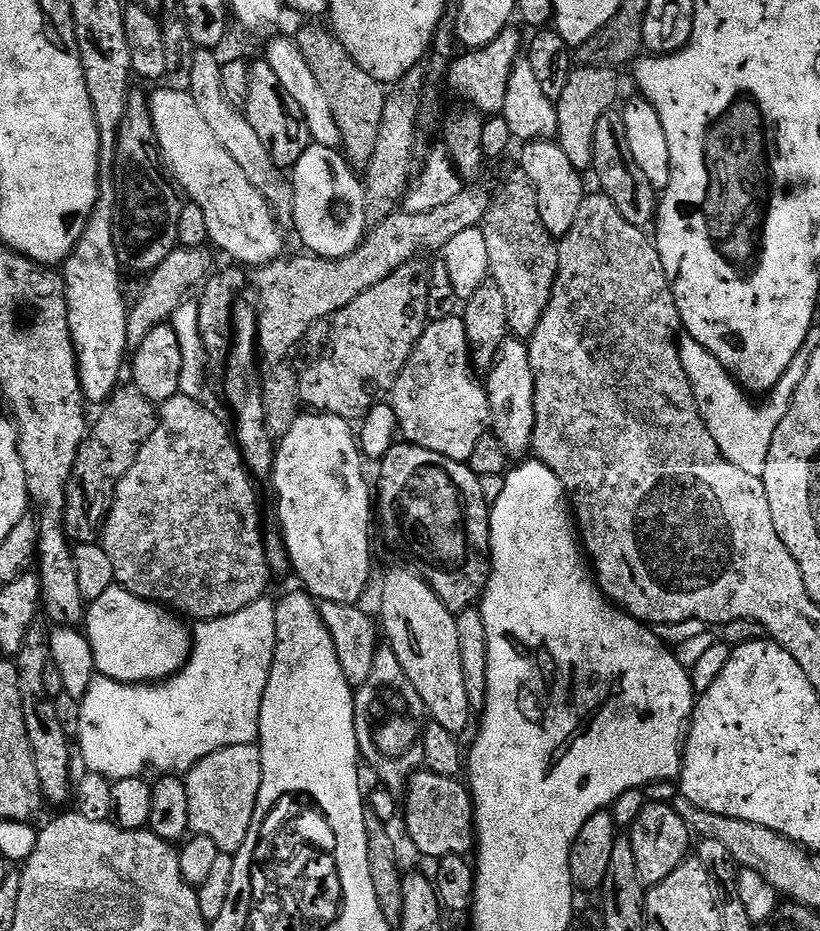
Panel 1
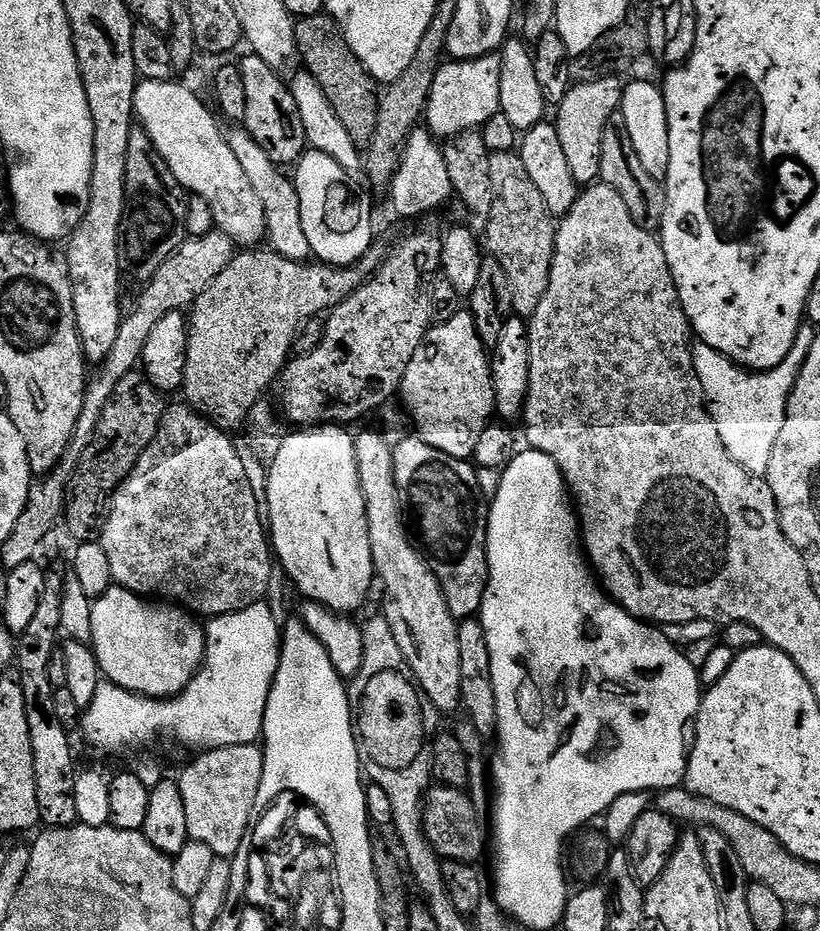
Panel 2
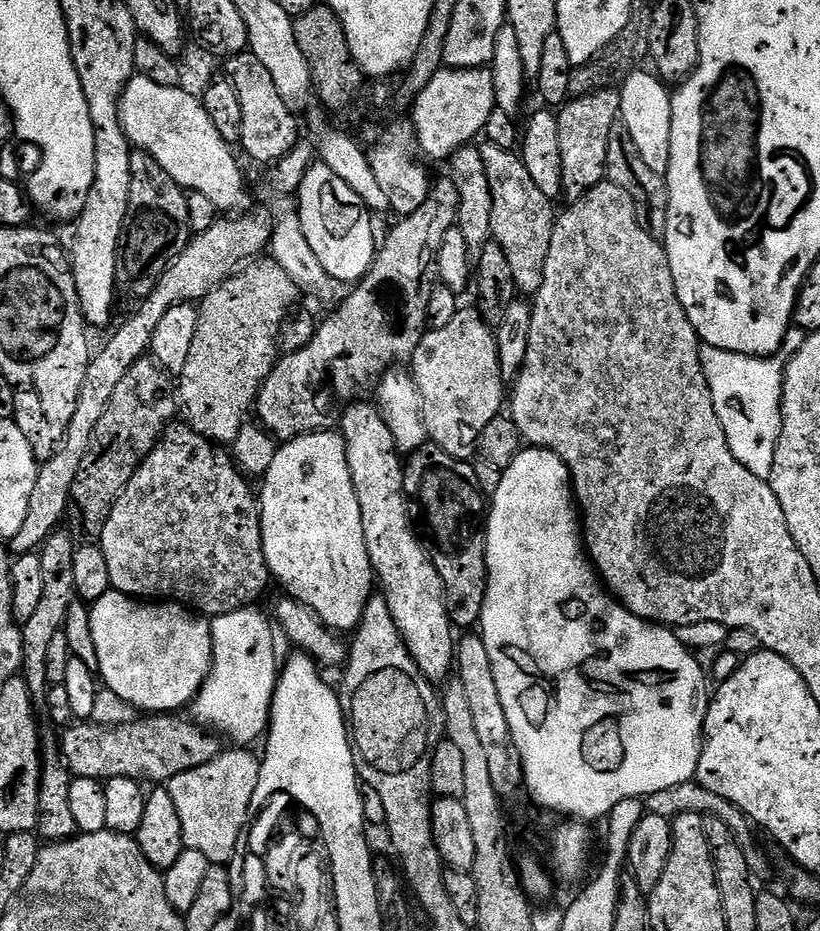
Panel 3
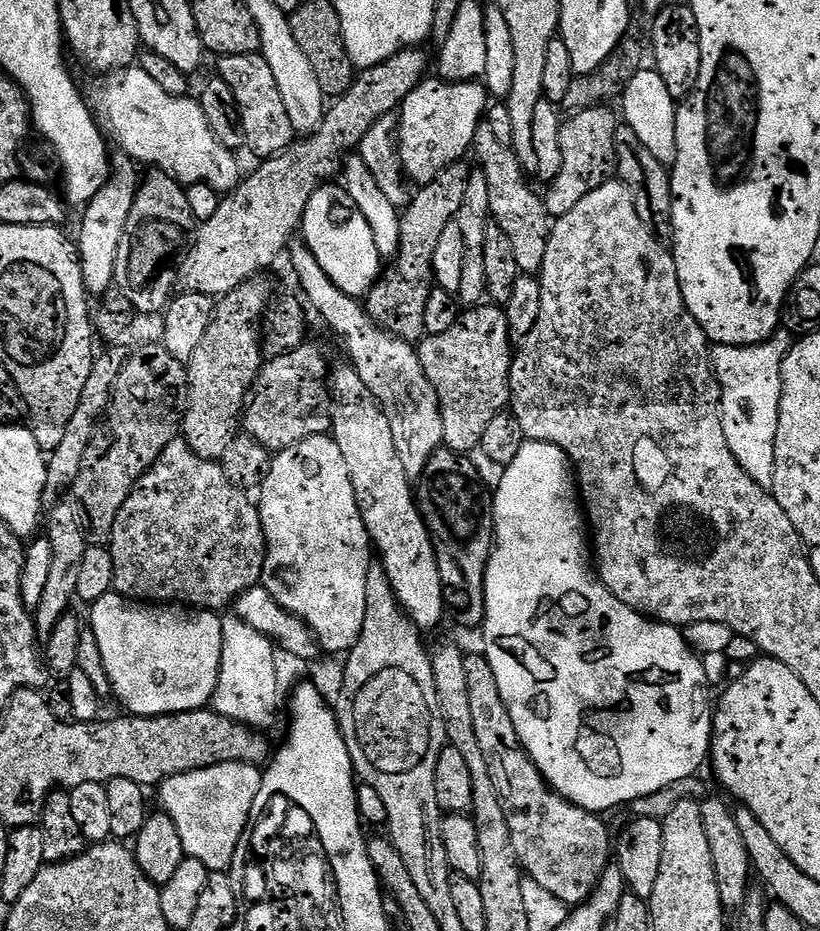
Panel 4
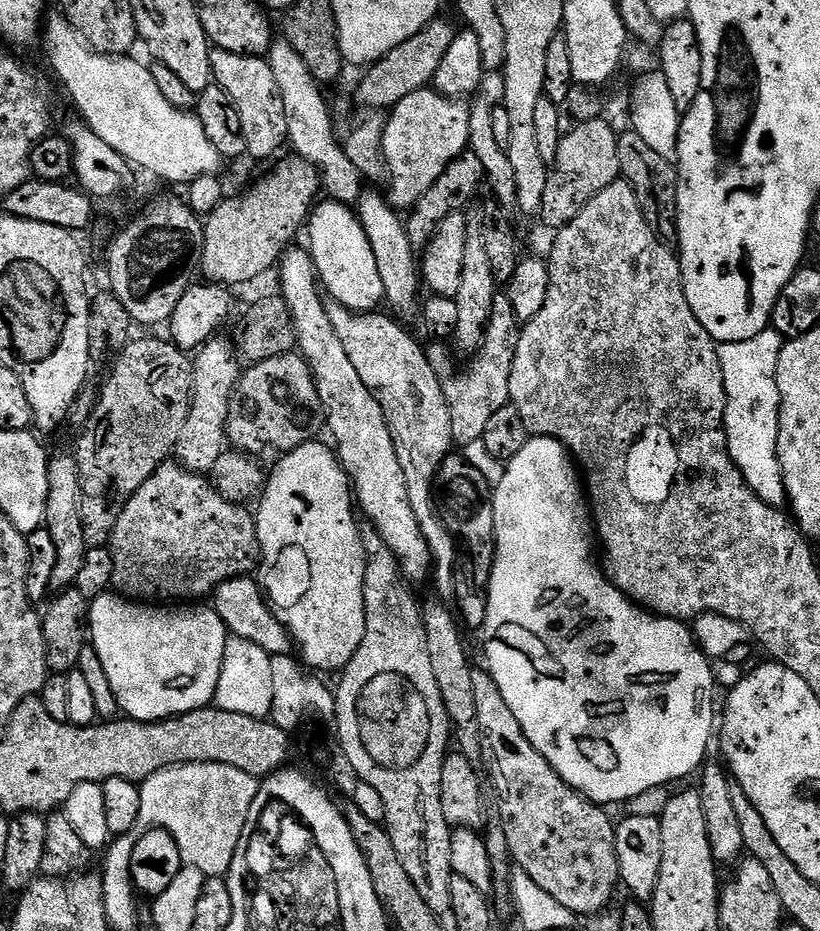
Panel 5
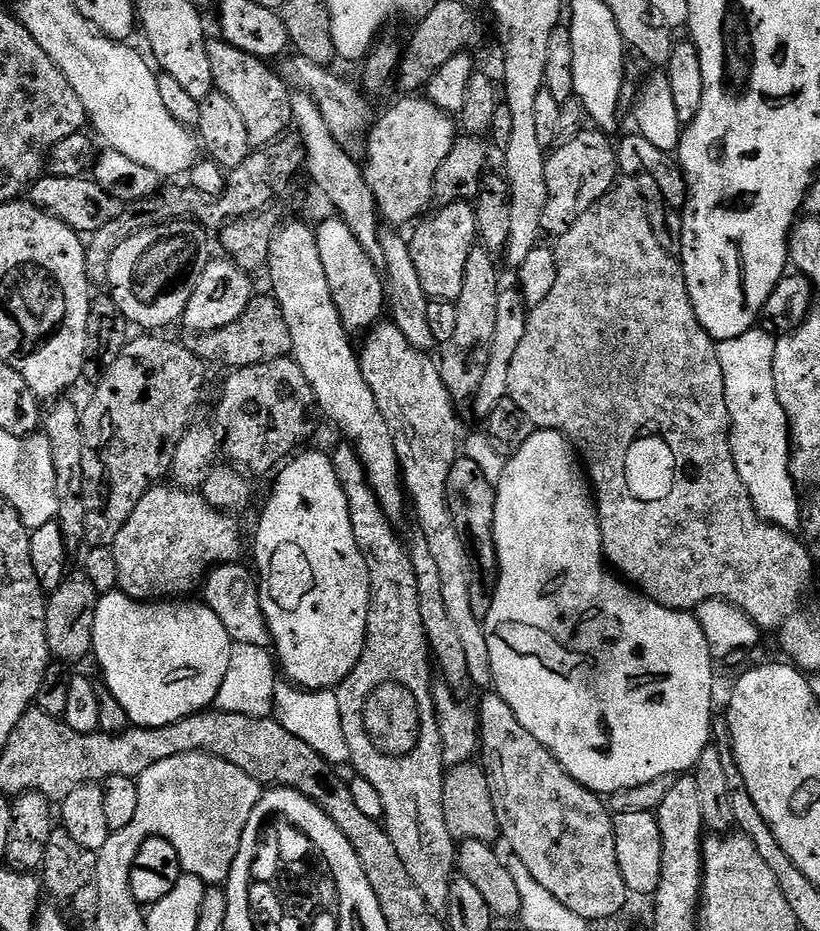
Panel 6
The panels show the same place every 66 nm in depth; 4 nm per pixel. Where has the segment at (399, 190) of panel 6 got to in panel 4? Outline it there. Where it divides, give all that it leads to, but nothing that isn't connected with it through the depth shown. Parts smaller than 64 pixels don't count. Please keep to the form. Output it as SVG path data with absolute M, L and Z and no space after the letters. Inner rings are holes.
M425 78L398 109L398 159L407 179L413 185L423 186L444 169L463 161L489 107L490 97L483 83L467 80L452 84Z

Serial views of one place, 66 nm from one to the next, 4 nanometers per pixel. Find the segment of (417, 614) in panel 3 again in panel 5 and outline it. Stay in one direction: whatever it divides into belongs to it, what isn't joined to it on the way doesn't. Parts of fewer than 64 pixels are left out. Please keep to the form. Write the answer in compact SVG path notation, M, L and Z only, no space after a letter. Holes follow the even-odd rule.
M289 247L280 257L278 265L278 292L292 311L296 348L316 377L316 389L326 413L326 428L327 431L332 431L332 436L336 439L335 451L340 465L350 477L354 500L363 519L372 524L374 530L378 530L382 542L386 542L386 546L394 550L394 558L398 558L398 566L404 571L404 577L413 585L419 586L424 579L429 579L433 571L432 556L410 506L406 479L402 474L402 466L398 463L398 450L394 450L394 438L390 434L386 414L382 406L378 406L374 394L366 390L366 382L358 378L358 370L354 370L346 349L342 342L338 342L338 334L334 334L330 314L326 314L324 309L326 300L318 283L312 253L307 247L296 247Z

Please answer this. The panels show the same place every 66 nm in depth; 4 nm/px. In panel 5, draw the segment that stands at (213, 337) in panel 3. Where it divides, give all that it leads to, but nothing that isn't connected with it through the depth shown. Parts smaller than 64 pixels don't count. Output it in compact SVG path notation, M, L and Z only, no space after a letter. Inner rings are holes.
M213 338L195 353L192 365L192 405L186 414L186 426L178 434L175 459L190 472L210 474L218 458L229 447L228 411L232 392L242 375L242 360L233 341Z

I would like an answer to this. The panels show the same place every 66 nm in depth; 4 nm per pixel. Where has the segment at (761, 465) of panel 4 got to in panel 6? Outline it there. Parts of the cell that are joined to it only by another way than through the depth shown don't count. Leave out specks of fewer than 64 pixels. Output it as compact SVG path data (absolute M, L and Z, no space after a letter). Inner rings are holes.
M757 326L738 338L721 340L716 345L718 362L722 362L722 378L726 386L726 406L730 421L730 439L734 466L738 466L738 478L742 478L742 486L750 494L756 512L769 524L777 528L789 530L799 529L802 496L799 496L798 485L792 477L792 454L790 451L790 437L788 435L788 419L778 402L778 394L774 386L774 350L777 337L773 333L765 332Z

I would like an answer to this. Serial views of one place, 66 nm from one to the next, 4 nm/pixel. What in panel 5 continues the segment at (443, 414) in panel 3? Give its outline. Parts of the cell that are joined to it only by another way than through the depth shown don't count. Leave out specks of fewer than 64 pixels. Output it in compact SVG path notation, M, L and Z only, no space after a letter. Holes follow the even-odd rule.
M497 294L488 324L484 327L484 341L480 351L469 359L472 361L465 372L456 372L456 364L452 361L453 353L448 353L443 343L432 342L427 345L428 361L430 366L434 366L434 374L438 374L440 385L446 394L446 402L450 406L452 438L457 445L472 444L475 440L476 443L483 441L484 431L492 415L498 414L502 406L510 403L510 370L514 366L521 327L507 295Z

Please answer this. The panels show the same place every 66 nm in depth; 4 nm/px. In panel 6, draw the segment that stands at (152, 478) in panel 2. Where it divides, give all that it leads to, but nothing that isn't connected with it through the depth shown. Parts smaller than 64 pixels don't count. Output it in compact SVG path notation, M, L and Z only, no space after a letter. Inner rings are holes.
M154 486L144 495L142 502L138 502L138 506L134 506L134 514L130 514L130 518L126 518L126 522L122 526L122 530L118 530L118 538L114 538L111 550L117 563L117 582L119 591L126 593L131 600L143 600L145 602L164 602L169 598L188 598L192 591L201 587L202 581L212 569L218 567L219 564L234 564L241 559L240 555L244 552L244 540L240 537L240 528L235 524L233 517L227 512L222 512L214 506L207 503L199 491L185 490L175 486Z

